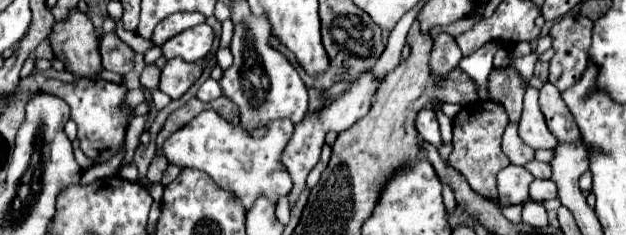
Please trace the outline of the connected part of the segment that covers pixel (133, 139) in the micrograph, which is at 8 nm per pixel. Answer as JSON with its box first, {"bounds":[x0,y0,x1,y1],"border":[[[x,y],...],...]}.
{"bounds":[117,114,148,173],"border":[[[148,114],[142,116],[136,116],[129,123],[126,130],[126,153],[123,155],[123,161],[121,161],[121,165],[119,165],[119,169],[117,169],[117,173],[127,165],[127,163],[133,163],[133,155],[135,155],[135,150],[139,143],[140,136],[143,133],[146,121],[148,120]]]}

